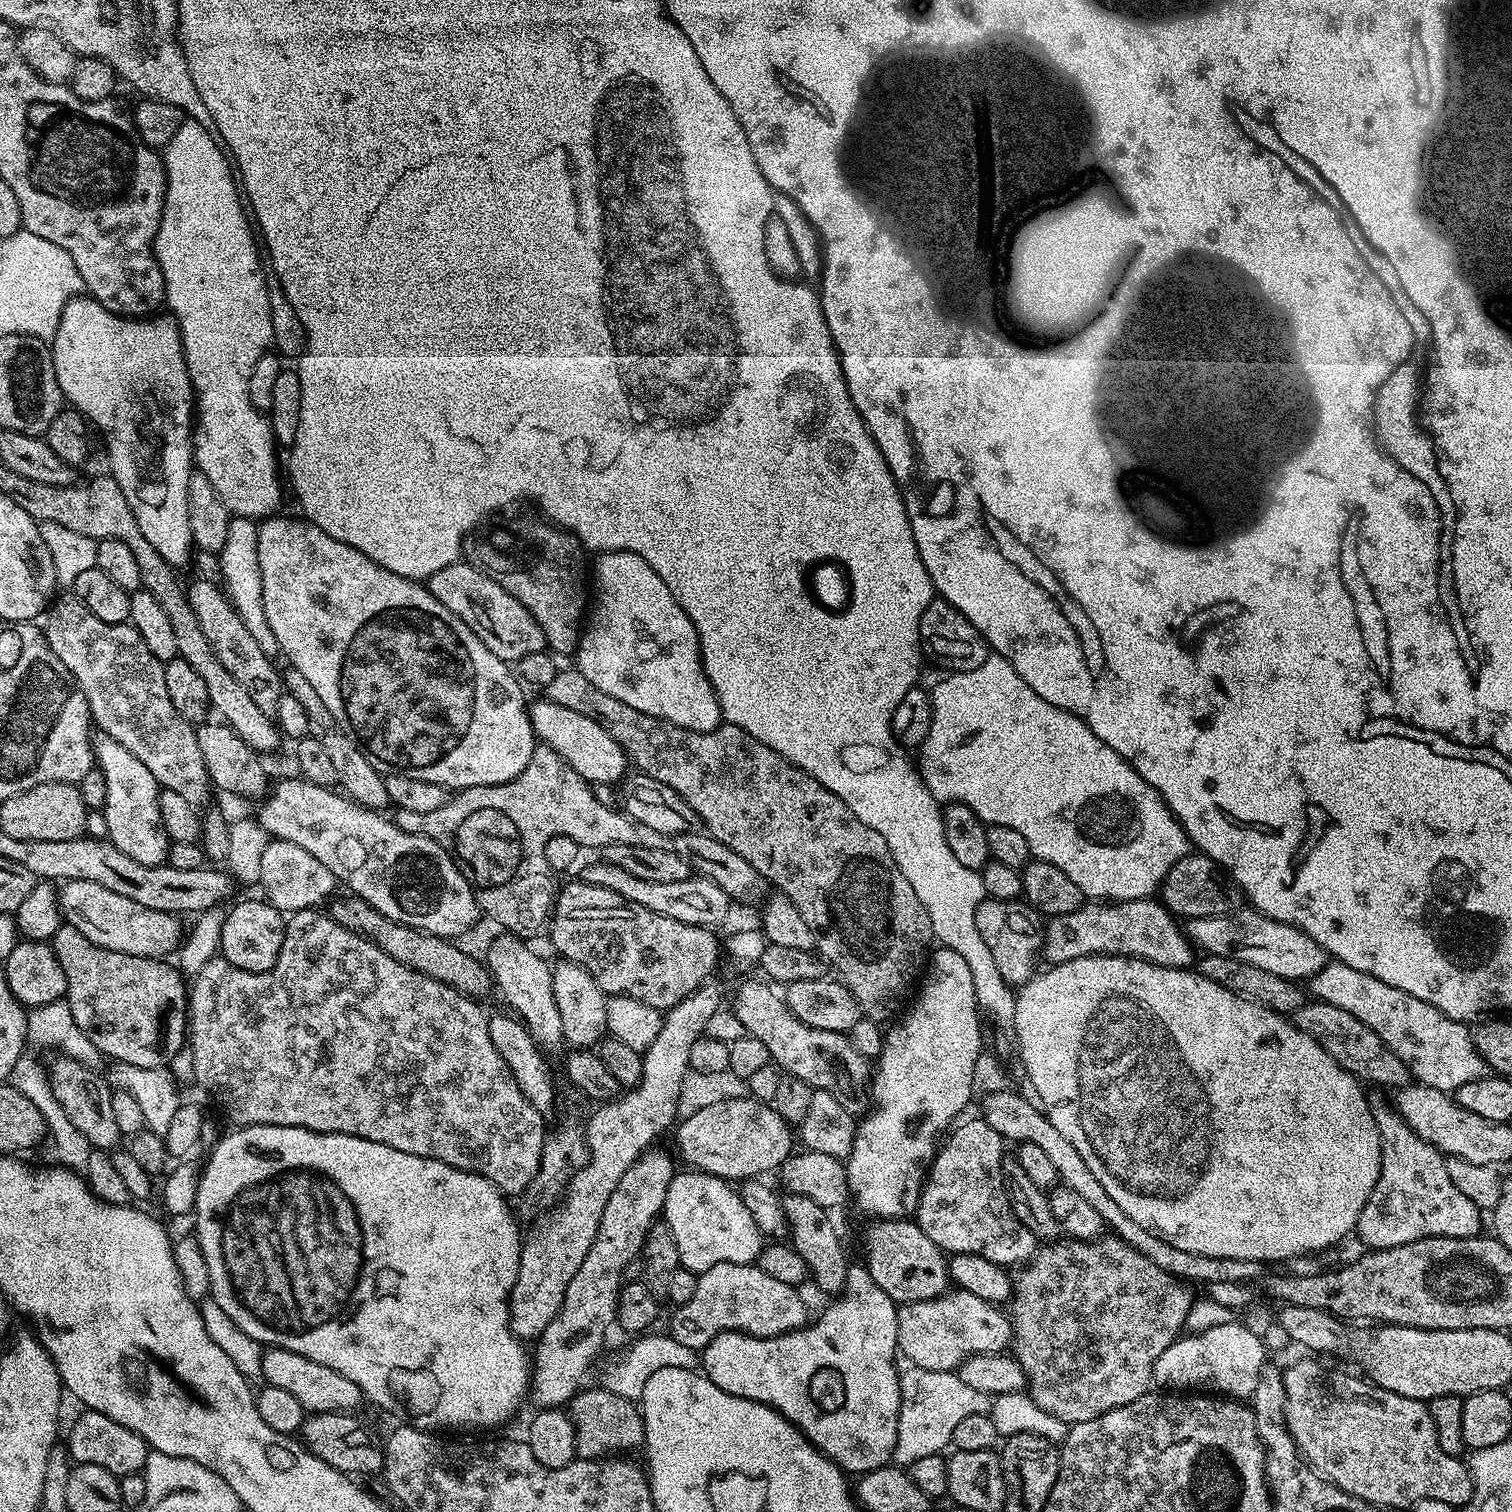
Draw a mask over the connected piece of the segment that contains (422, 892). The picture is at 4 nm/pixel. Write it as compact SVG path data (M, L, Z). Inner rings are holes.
M295 778L296 780L280 780L271 785L270 791L263 797L264 805L260 808L258 819L264 829L268 831L269 837L277 840L285 840L286 842L294 842L294 846L302 846L302 850L310 850L310 854L314 854L314 858L318 858L318 862L322 862L322 866L326 866L326 870L330 870L330 874L334 874L334 878L341 885L348 884L347 891L353 896L361 896L366 902L370 902L370 906L374 906L374 910L378 910L382 914L386 914L386 918L394 918L394 922L402 922L411 928L417 928L420 932L429 932L435 936L445 938L460 938L463 932L468 932L476 924L476 919L481 919L482 909L480 903L476 900L476 892L474 885L466 875L465 869L454 859L453 853L447 847L440 845L436 841L432 841L429 836L420 836L416 832L407 832L402 830L395 819L388 820L379 811L371 808L363 808L356 801L348 799L347 796L332 788L323 788L317 784L311 784L310 781L303 778Z

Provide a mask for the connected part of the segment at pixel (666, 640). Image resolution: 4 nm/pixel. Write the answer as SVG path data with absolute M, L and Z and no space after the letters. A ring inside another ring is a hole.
M602 552L596 560L596 609L587 617L580 633L580 642L574 653L574 667L598 690L613 695L626 706L640 710L651 717L658 717L694 730L695 733L709 733L720 727L723 716L708 676L700 662L700 643L694 630L694 622L678 606L670 586L654 574L650 562L633 552Z

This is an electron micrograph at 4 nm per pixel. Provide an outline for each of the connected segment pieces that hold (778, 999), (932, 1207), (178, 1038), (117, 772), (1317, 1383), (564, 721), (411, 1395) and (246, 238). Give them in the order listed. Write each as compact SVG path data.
M760 980L746 981L730 1003L731 1010L744 1025L747 1035L758 1038L758 1042L766 1045L766 1050L770 1050L772 1055L771 1063L781 1073L802 1078L802 1082L815 1091L834 1094L834 1098L838 1098L848 1112L863 1113L870 1092L869 1057L863 1056L845 1033L806 1026L806 1022L799 1020L789 1010L783 995L775 992L776 988Z
M982 1118L959 1124L951 1129L950 1135L939 1145L936 1157L932 1159L924 1188L920 1192L920 1202L916 1205L915 1223L920 1225L926 1238L930 1238L930 1242L938 1245L945 1254L978 1254L1001 1266L1023 1266L1035 1256L1038 1241L1034 1234L1030 1234L1030 1230L1026 1230L1026 1226L1022 1226L1022 1222L1018 1222L1008 1201L1002 1170L1006 1141L998 1134L998 1130L994 1130L994 1126L990 1126Z
M61 923L50 943L66 973L70 1014L98 1051L130 1066L168 1066L185 1047L190 1032L190 988L179 967L164 958L131 956L94 946L86 934L66 923Z
M102 731L95 733L92 751L98 770L106 778L106 802L102 811L106 818L107 839L115 848L122 850L122 854L130 854L134 862L142 862L146 866L165 863L170 841L158 808L160 784L125 746Z
M1308 1359L1312 1360L1294 1361L1289 1368L1285 1367L1283 1369L1283 1373L1284 1385L1286 1386L1286 1426L1294 1438L1296 1449L1300 1451L1300 1455L1304 1457L1308 1467L1313 1472L1320 1473L1324 1479L1341 1488L1346 1494L1354 1494L1366 1502L1375 1504L1377 1509L1380 1510L1384 1510L1384 1508L1404 1508L1404 1510L1408 1510L1411 1509L1414 1502L1418 1502L1422 1498L1438 1498L1438 1502L1446 1502L1453 1506L1463 1506L1468 1503L1473 1489L1472 1474L1468 1470L1467 1463L1461 1457L1446 1454L1446 1450L1442 1450L1442 1446L1438 1446L1438 1434L1434 1434L1434 1418L1430 1418L1430 1410L1425 1401L1392 1393L1388 1389L1380 1388L1373 1382L1361 1378L1359 1375L1356 1377L1351 1376L1348 1372L1339 1372L1336 1368L1323 1368L1318 1362L1319 1359Z
M546 698L531 701L528 717L536 731L537 741L545 748L553 748L578 773L592 784L610 784L625 779L630 768L628 755L594 722L594 718L586 718L586 714L578 714L578 710L566 710L566 706L558 706L558 702L550 702Z
M245 1124L237 1127L236 1132L228 1132L219 1137L211 1145L212 1153L208 1156L208 1165L203 1166L197 1182L197 1200L194 1209L196 1216L196 1229L194 1235L198 1246L202 1246L202 1258L206 1258L206 1270L210 1272L210 1286L208 1287L210 1298L222 1306L224 1313L230 1317L230 1322L238 1326L250 1338L254 1338L262 1346L268 1348L281 1348L292 1351L296 1355L309 1359L310 1362L321 1363L331 1370L337 1371L343 1378L354 1382L363 1392L363 1399L369 1404L377 1404L384 1412L397 1416L397 1421L405 1425L421 1430L440 1430L436 1428L492 1428L503 1420L508 1420L516 1412L519 1406L530 1392L530 1356L524 1352L508 1352L508 1340L510 1341L510 1321L508 1319L508 1294L511 1292L518 1266L520 1265L520 1249L522 1247L522 1232L516 1225L516 1216L512 1208L507 1204L505 1193L494 1187L486 1178L482 1178L473 1172L451 1168L446 1162L434 1158L422 1158L418 1154L406 1154L402 1150L394 1150L394 1146L382 1146L378 1142L370 1142L366 1138L347 1136L346 1134L326 1134L325 1132L311 1132L305 1128L294 1126L266 1126L265 1124Z
M186 118L182 122L182 126L178 126L178 134L174 134L174 138L170 138L168 145L163 148L162 159L164 161L166 182L168 183L168 193L164 196L164 209L162 210L162 218L158 226L158 234L152 243L152 250L156 253L156 261L162 270L167 311L171 313L176 321L176 325L180 327L180 337L184 347L186 366L192 379L192 391L194 393L194 464L203 476L210 478L210 486L214 486L214 490L218 490L218 498L228 507L229 512L233 516L245 516L247 520L260 522L281 511L280 499L284 496L283 490L280 489L280 476L282 480L282 472L276 469L278 445L272 433L272 423L268 421L265 413L259 412L253 406L248 393L250 370L254 370L254 362L258 362L258 358L262 358L262 354L269 351L272 344L268 276L266 275L265 265L262 263L262 252L258 247L257 237L254 235L254 228L250 223L250 216L246 211L246 204L242 199L242 192L238 187L238 180L234 175L233 165L230 163L225 149L221 147L213 133L206 131L196 120Z

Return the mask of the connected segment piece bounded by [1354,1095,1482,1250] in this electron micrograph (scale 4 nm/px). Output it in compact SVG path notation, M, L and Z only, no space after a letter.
M1373 1095L1370 1103L1380 1135L1380 1177L1354 1229L1365 1244L1363 1247L1375 1250L1431 1236L1481 1235L1482 1209L1474 1206L1474 1202L1454 1186L1446 1170L1444 1153L1419 1137L1388 1100Z

